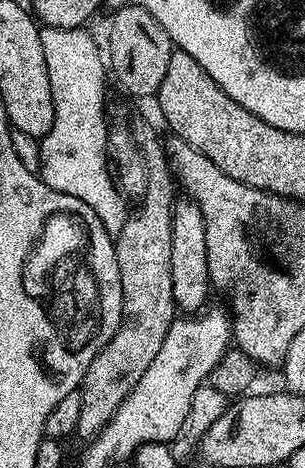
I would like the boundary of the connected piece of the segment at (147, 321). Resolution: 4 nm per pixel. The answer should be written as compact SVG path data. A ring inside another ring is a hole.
M143 120L130 121L137 150L147 167L147 181L142 196L128 215L121 234L114 237L117 270L121 274L123 317L113 338L103 347L77 391L81 398L81 414L77 417L75 436L83 442L94 440L96 434L117 414L121 402L141 382L141 374L149 370L149 362L157 358L169 326L176 323L177 309L173 298L173 274L169 274L169 258L173 246L173 210L177 199L177 184L167 162L162 139L155 137L155 128Z

